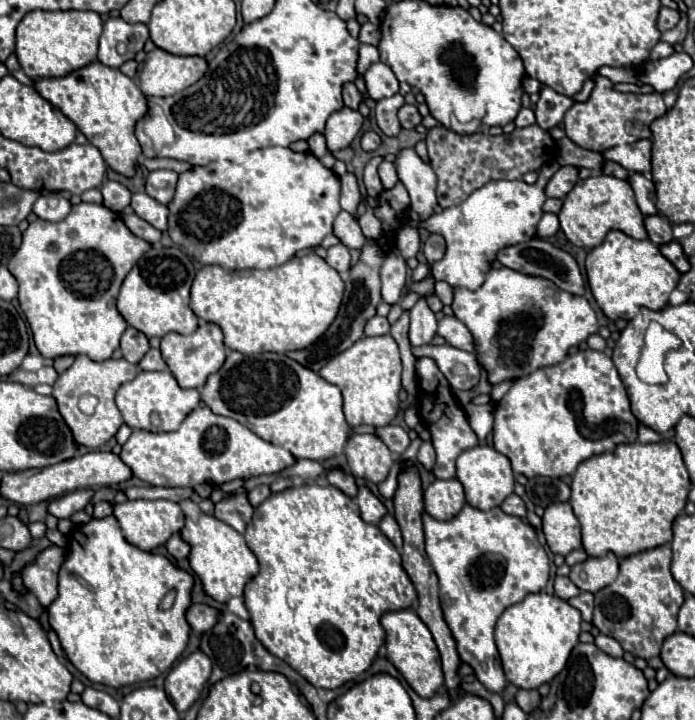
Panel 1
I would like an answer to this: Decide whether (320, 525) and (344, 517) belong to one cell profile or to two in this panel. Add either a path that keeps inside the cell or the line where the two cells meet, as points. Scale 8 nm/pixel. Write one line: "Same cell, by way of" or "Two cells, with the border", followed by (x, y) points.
Same cell, by way of (332, 516)

